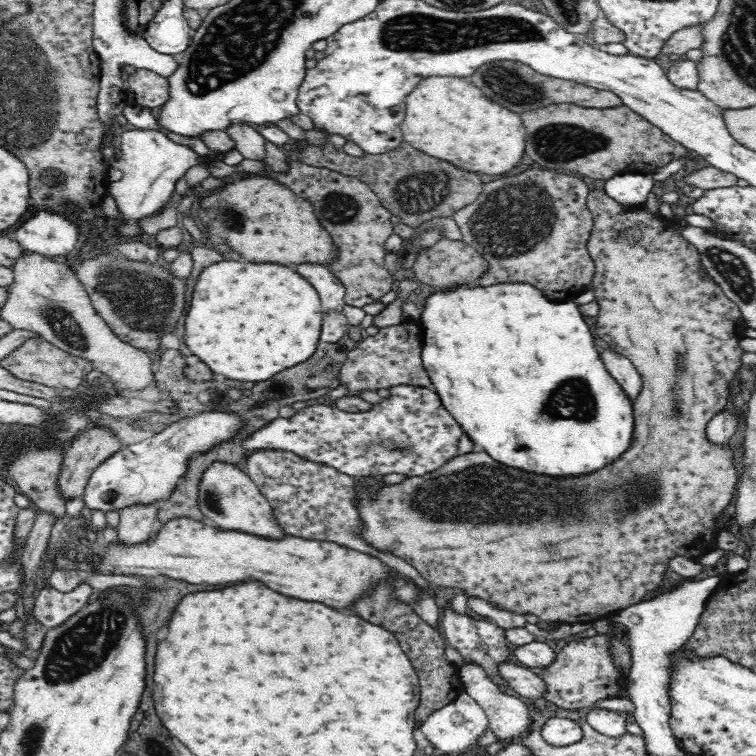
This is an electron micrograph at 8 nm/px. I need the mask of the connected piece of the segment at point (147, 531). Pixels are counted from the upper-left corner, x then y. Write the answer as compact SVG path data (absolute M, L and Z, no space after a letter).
M138 504L126 506L120 510L120 524L118 524L118 542L124 546L142 544L150 540L156 532L158 522L158 508L160 504Z

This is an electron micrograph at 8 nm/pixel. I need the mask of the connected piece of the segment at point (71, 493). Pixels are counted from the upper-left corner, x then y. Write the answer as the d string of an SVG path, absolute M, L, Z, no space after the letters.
M106 426L90 428L72 440L58 478L58 490L64 502L82 498L94 470L116 452L120 452L120 438Z

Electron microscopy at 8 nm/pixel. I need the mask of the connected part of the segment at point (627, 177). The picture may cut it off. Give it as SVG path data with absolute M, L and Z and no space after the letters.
M618 174L604 186L606 194L620 206L640 206L648 202L648 194L654 188L654 176L648 174Z

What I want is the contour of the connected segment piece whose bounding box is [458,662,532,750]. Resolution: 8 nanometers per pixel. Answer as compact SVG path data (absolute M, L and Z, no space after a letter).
M474 662L464 664L464 666L460 668L458 676L460 676L460 682L462 682L466 694L468 694L470 698L474 698L474 700L484 708L484 712L488 714L490 728L492 728L492 732L494 732L496 738L498 738L498 742L492 744L496 750L506 748L506 744L504 744L506 740L520 738L520 736L528 736L528 734L530 734L530 724L532 724L532 720L530 720L530 714L528 714L526 704L520 702L516 696L504 694L504 692L488 678L488 674L486 674L478 664L474 664Z

